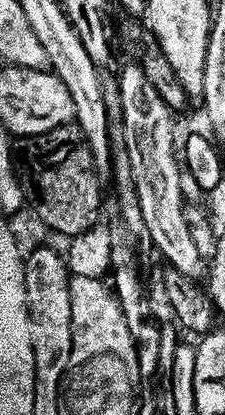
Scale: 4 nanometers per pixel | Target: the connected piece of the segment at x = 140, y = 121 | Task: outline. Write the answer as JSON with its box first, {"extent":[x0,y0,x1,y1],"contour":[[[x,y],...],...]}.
{"extent":[120,64,204,276],"contour":[[[137,64],[123,65],[120,70],[120,104],[124,120],[124,136],[128,140],[128,164],[132,168],[132,180],[136,196],[140,200],[140,212],[148,228],[148,236],[155,251],[166,257],[165,261],[181,273],[198,276],[203,273],[204,262],[195,247],[187,221],[183,217],[184,199],[180,188],[180,158],[174,155],[174,122],[172,112],[146,79]]]}

